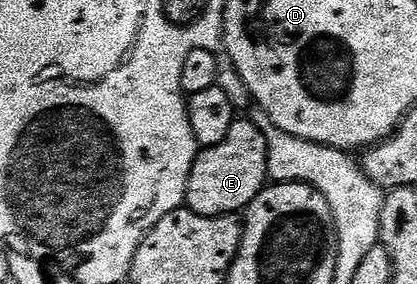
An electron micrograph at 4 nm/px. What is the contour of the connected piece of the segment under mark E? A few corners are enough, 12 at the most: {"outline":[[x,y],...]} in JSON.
{"outline":[[248,118],[201,148],[185,204],[240,213],[266,187],[268,148]]}

